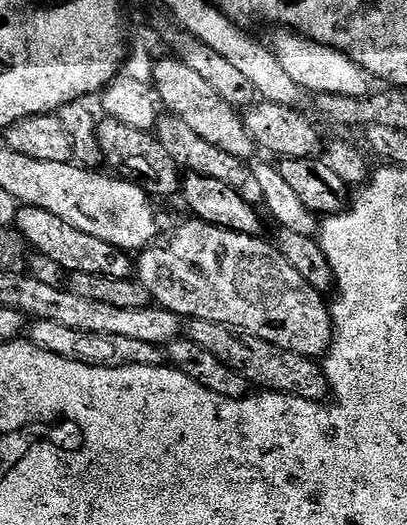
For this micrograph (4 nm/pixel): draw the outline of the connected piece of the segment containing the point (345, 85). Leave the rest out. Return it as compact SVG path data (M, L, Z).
M285 29L271 40L271 45L283 66L283 71L291 79L299 83L302 90L317 94L347 95L348 97L367 97L374 92L375 79L361 64L355 63L347 54L338 51L333 46L319 44L309 38Z

